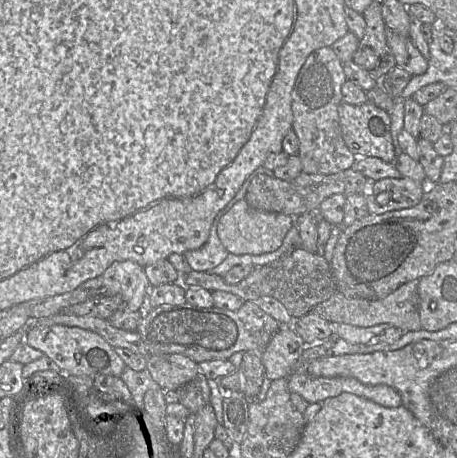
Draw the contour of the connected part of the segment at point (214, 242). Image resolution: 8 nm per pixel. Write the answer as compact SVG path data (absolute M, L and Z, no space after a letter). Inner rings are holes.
M214 221L210 235L203 247L185 252L185 257L194 271L207 272L221 264L229 255L228 250L222 245L218 233L218 222Z

